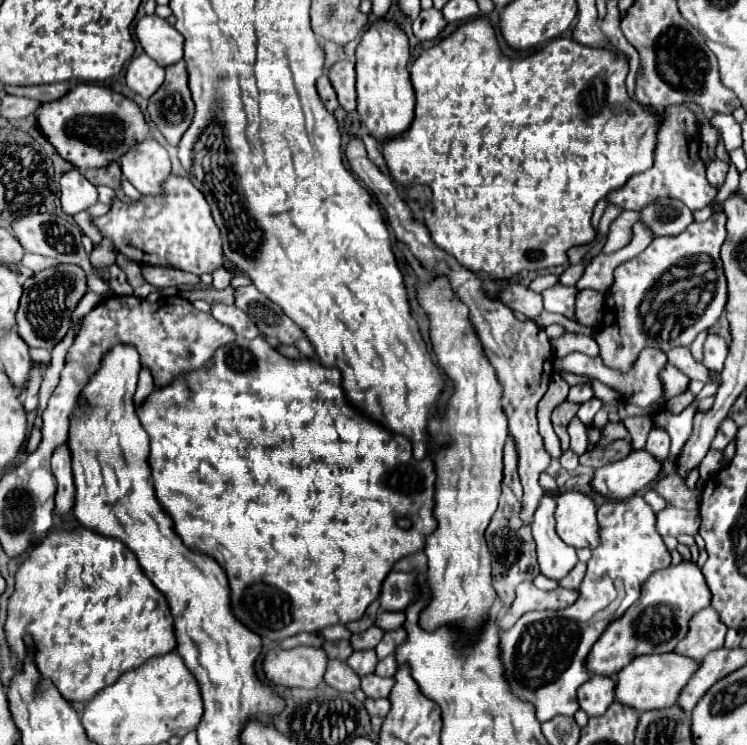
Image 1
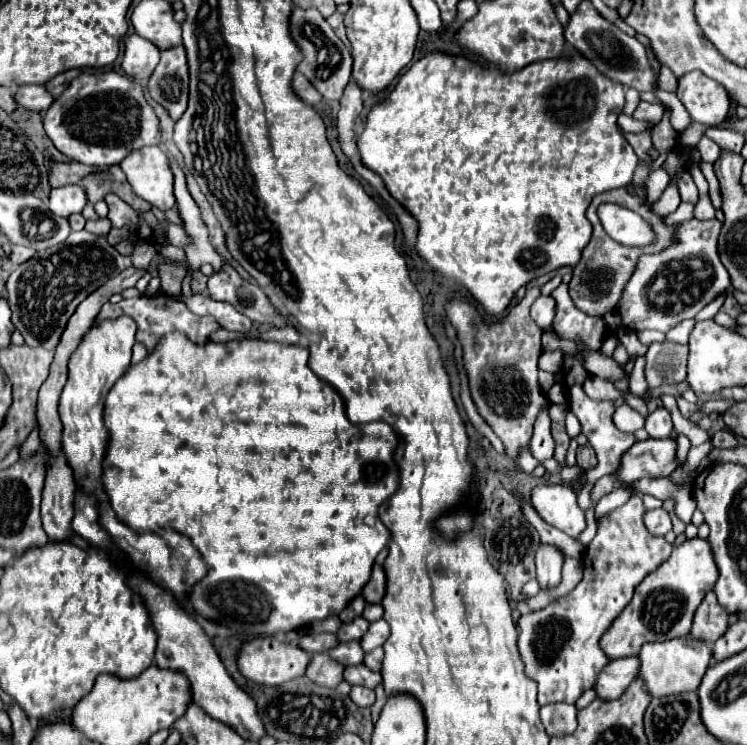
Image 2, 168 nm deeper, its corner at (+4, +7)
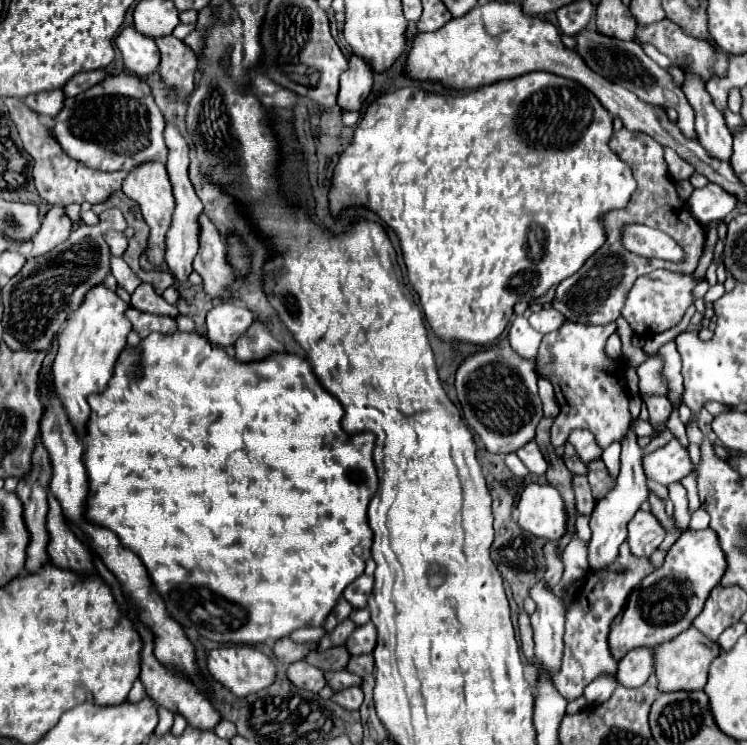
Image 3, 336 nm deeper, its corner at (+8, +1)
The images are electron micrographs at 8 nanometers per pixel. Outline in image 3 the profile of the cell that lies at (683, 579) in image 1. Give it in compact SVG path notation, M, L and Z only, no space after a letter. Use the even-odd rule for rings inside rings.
M688 529L666 553L660 569L652 571L630 593L626 607L616 615L610 629L610 651L614 659L622 659L634 647L658 647L682 631L700 615L710 591L720 583L726 571L726 557L720 549L714 529Z

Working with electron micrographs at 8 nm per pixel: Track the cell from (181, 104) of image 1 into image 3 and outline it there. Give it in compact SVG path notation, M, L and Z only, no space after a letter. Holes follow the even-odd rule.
M174 35L158 37L156 45L160 49L160 75L164 83L176 91L176 95L186 95L194 89L196 61L190 49Z

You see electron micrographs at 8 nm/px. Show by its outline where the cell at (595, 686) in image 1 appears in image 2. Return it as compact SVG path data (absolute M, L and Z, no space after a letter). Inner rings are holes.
M626 657L626 659L616 659L598 673L598 681L594 683L594 693L596 697L602 699L618 699L626 687L638 677L638 657Z

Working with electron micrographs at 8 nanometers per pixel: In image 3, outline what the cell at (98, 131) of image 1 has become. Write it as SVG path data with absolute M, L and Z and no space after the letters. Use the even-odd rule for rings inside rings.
M120 73L120 75L110 75L102 83L94 85L92 89L84 91L78 97L66 99L64 109L54 117L54 135L62 149L76 161L98 169L98 171L130 171L138 167L138 163L146 161L166 161L166 143L164 143L164 115L154 103L154 95L150 91L150 85L144 79L138 79L132 73Z

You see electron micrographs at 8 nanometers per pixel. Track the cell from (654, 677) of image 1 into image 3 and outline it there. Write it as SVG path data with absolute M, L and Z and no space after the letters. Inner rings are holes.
M690 627L682 635L670 639L668 643L656 647L656 677L658 677L658 691L672 693L672 691L698 691L704 689L708 679L708 667L714 657L720 653L720 645L712 639L706 639L700 631Z

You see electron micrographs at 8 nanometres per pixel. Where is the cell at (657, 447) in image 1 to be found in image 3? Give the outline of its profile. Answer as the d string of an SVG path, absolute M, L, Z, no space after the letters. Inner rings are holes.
M642 395L648 413L650 413L650 423L658 427L658 423L666 421L670 417L670 401L662 395Z

